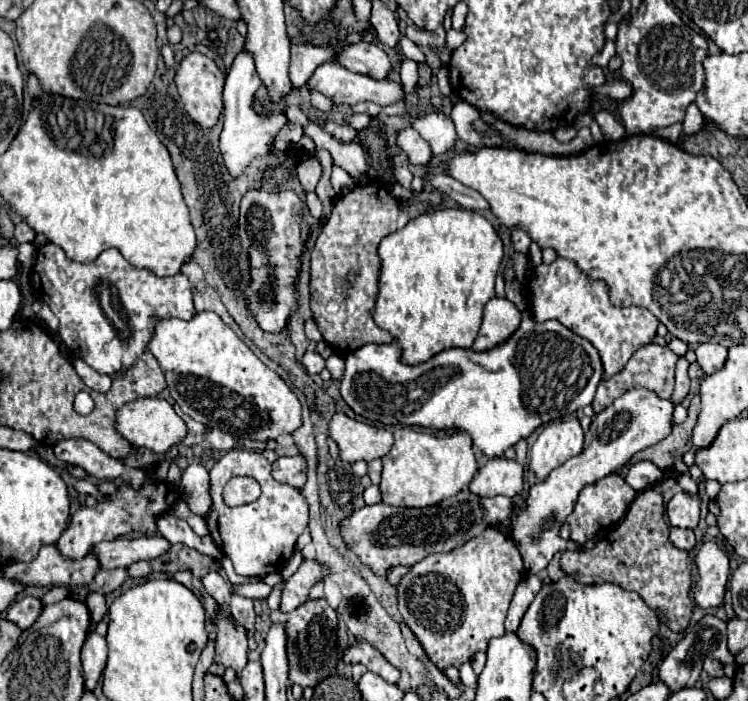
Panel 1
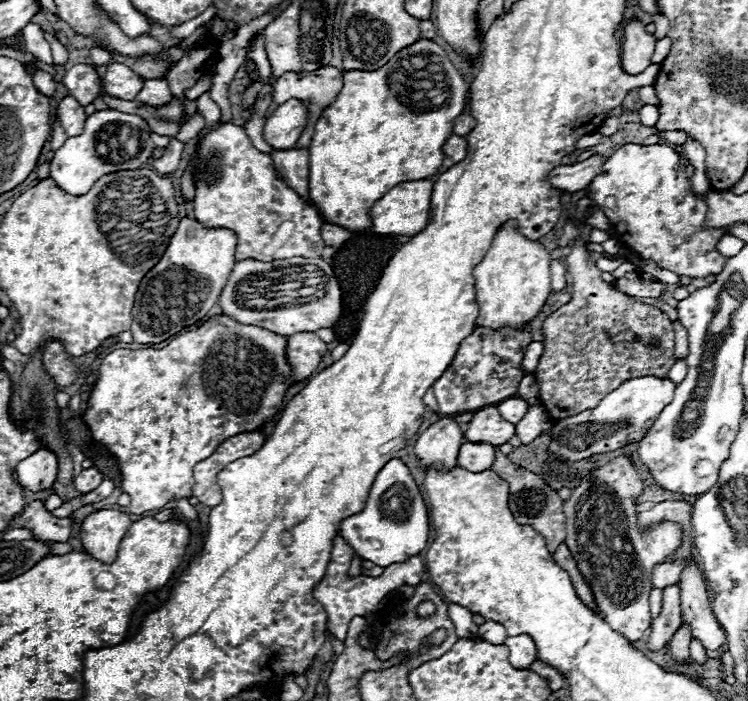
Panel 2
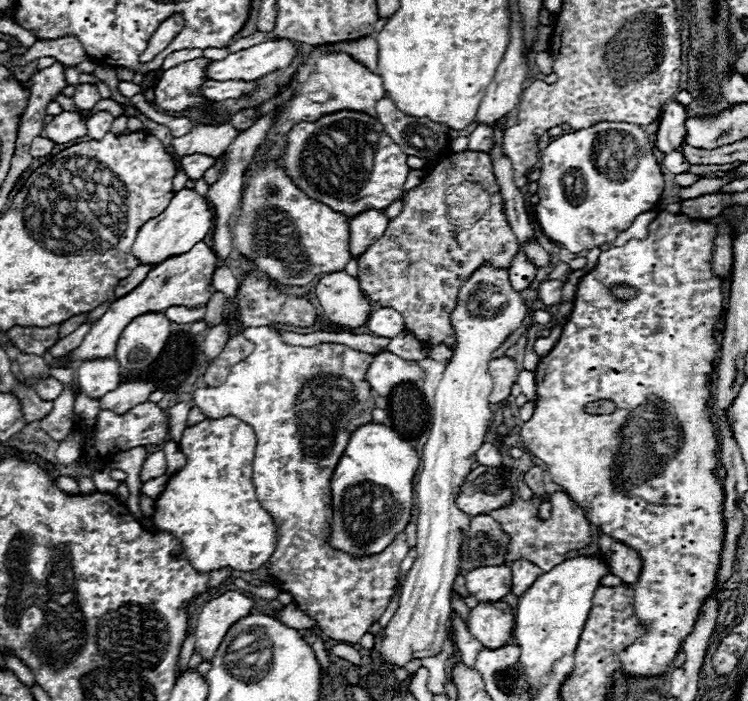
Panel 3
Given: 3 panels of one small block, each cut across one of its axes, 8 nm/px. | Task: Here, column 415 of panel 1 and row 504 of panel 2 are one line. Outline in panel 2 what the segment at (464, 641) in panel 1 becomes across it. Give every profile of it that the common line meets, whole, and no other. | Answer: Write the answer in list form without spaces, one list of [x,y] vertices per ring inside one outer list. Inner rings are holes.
[[[624,456],[614,458],[600,470],[594,470],[588,474],[574,490],[570,500],[564,502],[564,514],[566,514],[566,532],[568,540],[566,546],[570,548],[580,572],[588,580],[594,598],[598,602],[598,608],[602,612],[602,618],[610,624],[612,630],[622,634],[628,642],[636,642],[646,628],[650,628],[650,608],[648,608],[648,594],[650,594],[650,578],[652,578],[652,566],[656,562],[668,560],[668,554],[674,552],[682,542],[682,530],[678,524],[664,522],[660,524],[652,534],[640,534],[636,530],[636,496],[642,492],[644,484],[632,466],[632,462]]]

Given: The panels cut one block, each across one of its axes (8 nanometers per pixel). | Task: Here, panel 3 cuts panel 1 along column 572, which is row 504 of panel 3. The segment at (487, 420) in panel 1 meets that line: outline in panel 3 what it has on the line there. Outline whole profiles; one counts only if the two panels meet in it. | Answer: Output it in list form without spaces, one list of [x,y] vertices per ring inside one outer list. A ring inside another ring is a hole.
[[[368,422],[358,426],[348,440],[348,446],[332,474],[330,490],[332,490],[332,508],[334,508],[334,520],[332,520],[332,546],[340,548],[344,552],[352,552],[352,556],[362,554],[376,554],[382,552],[398,532],[406,528],[412,516],[412,482],[416,476],[416,470],[420,466],[418,452],[404,442],[390,426]]]

